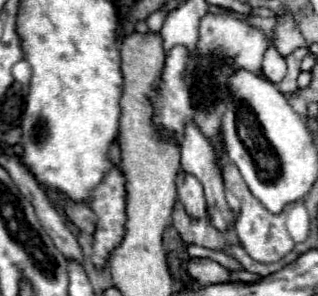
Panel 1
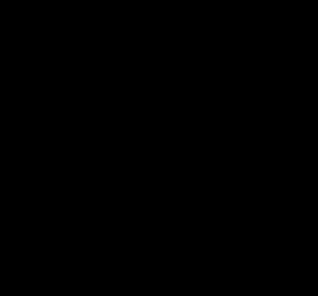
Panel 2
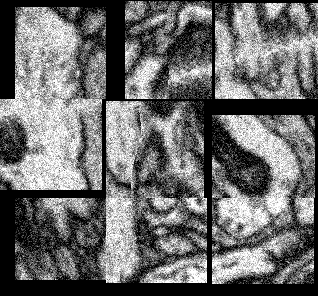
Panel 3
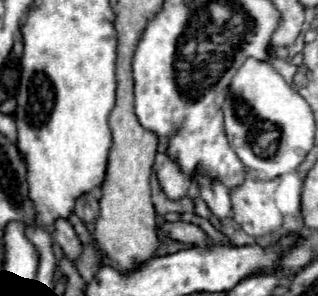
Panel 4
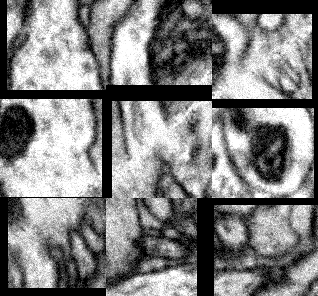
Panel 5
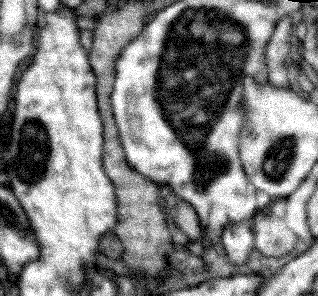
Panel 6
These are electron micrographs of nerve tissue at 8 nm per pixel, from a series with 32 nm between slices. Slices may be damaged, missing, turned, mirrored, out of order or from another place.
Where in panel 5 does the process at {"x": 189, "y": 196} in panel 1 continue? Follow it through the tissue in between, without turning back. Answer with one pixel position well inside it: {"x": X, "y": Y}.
{"x": 156, "y": 198}

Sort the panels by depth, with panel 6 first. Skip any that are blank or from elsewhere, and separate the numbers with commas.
6, 5, 4, 3, 1

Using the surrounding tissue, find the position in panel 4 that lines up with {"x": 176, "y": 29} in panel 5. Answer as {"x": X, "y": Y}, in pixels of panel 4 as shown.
{"x": 202, "y": 29}

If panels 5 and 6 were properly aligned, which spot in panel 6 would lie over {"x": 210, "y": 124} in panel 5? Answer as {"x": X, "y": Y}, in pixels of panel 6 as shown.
{"x": 213, "y": 147}

